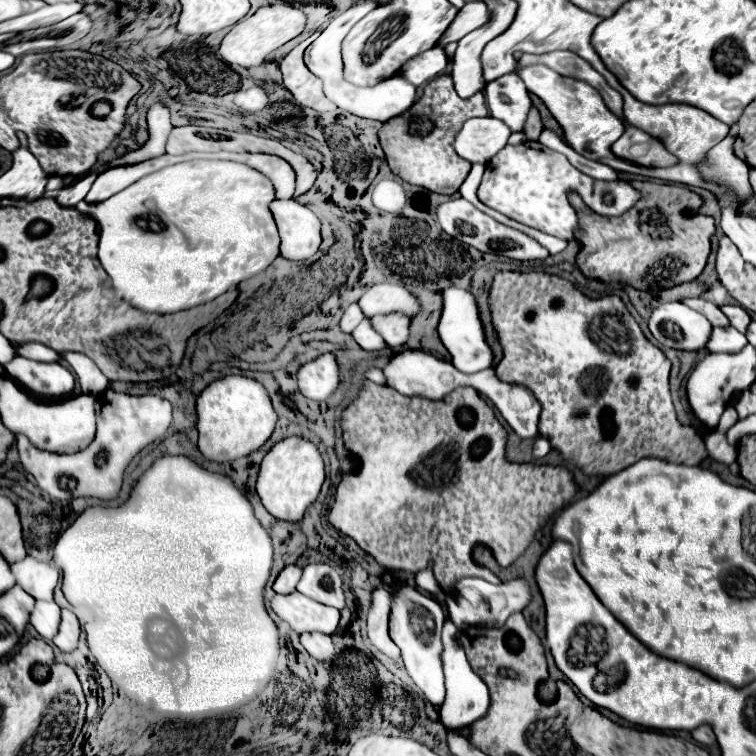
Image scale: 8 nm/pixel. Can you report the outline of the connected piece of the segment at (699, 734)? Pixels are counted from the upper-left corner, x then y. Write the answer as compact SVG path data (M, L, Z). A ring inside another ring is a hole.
M708 724L698 726L698 728L692 732L692 736L694 736L694 740L698 740L700 744L706 744L706 746L716 744L716 736L714 736L714 732L712 732L712 728L710 728Z

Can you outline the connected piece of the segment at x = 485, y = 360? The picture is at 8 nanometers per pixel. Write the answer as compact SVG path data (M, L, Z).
M454 286L442 290L442 312L440 312L436 332L440 336L440 342L448 350L448 354L452 358L450 362L452 362L454 368L458 368L460 372L466 372L466 374L490 368L492 352L490 352L490 346L484 340L476 300L468 290L460 290L460 288L454 288Z

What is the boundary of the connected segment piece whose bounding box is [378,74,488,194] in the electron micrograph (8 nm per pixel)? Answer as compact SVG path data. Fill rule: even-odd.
M442 74L426 84L424 94L416 104L396 118L390 118L382 124L378 138L384 148L386 160L392 172L404 182L428 188L438 194L454 194L466 180L472 164L462 160L454 150L454 138L460 132L462 124L474 116L488 116L488 106L482 92L462 100L456 94L450 74Z

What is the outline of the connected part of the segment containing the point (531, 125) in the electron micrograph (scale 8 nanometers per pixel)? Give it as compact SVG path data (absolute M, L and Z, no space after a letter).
M532 108L532 112L528 114L528 124L526 124L526 138L528 140L538 140L540 132L544 130L542 122L540 122L540 114L536 108Z

